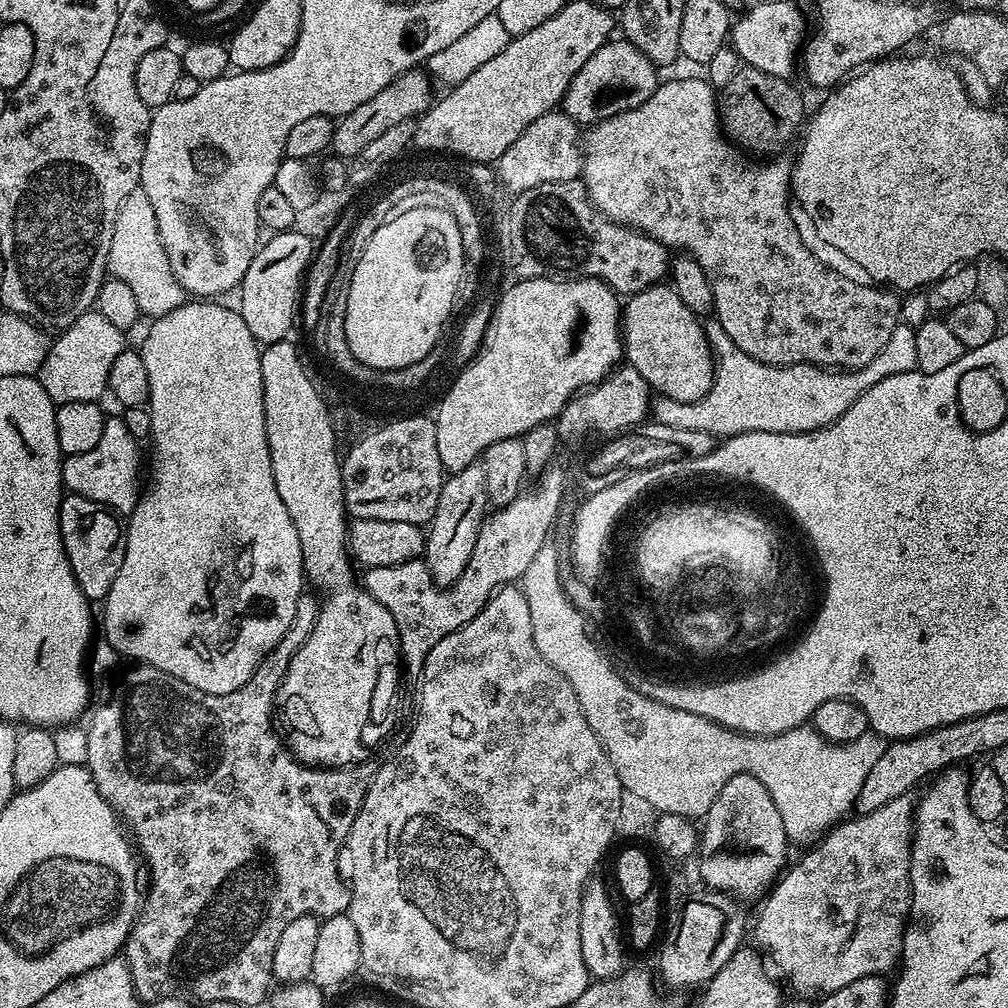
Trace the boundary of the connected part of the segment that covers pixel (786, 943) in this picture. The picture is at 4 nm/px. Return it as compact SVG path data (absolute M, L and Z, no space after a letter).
M911 795L893 798L870 814L857 815L856 820L848 818L836 824L812 846L817 848L809 847L809 852L792 869L789 867L767 893L764 909L756 920L755 943L761 949L769 948L776 955L777 962L784 967L792 983L793 993L810 994L808 992L816 992L819 988L824 994L842 992L848 989L850 982L858 982L858 978L880 976L897 967L912 906L912 799Z

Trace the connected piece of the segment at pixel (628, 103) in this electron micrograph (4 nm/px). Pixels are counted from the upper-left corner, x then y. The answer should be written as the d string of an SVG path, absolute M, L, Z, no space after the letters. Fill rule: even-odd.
M609 38L605 44L598 46L598 50L594 50L594 54L590 54L590 58L586 58L586 66L574 74L563 98L562 110L577 125L595 125L610 116L642 106L642 102L654 94L658 83L656 72L657 65L651 64L646 54L642 54L642 50L638 50L631 42L623 38ZM607 88L625 88L625 92L614 97L612 104L600 104L600 95Z

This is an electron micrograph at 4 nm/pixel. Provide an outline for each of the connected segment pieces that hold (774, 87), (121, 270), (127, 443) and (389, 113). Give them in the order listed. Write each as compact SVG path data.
M739 67L730 82L718 92L720 122L727 139L735 142L741 149L772 152L768 154L779 153L776 151L796 131L796 135L801 131L806 120L804 100L792 82L791 79L766 74L757 68Z
M135 188L128 195L126 202L122 202L120 213L116 215L107 271L134 290L134 298L138 298L138 306L145 317L165 316L185 303L184 287L174 278L166 250L162 246L158 218L154 218L154 206L150 206L150 198L146 198L141 188Z
M123 418L105 419L98 446L94 446L94 450L86 450L86 454L69 456L63 461L65 489L69 493L104 504L117 514L131 514L140 501L142 491L140 448L141 445L130 434L130 430L126 430Z
M427 71L403 72L401 76L394 78L394 82L390 82L390 86L378 90L378 94L370 98L370 102L362 102L362 106L339 117L336 133L332 136L331 151L345 162L355 161L370 142L382 137L391 127L421 117L434 103L432 86L434 84Z

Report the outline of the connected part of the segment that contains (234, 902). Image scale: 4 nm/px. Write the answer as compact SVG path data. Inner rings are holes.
M311 594L300 596L298 610L294 610L294 622L290 622L290 630L282 634L278 646L274 646L274 650L266 654L258 670L250 674L250 682L246 682L246 686L238 686L238 690L230 690L230 694L217 696L206 694L202 690L194 690L194 686L186 686L186 682L166 674L166 670L158 670L149 664L133 663L128 666L132 668L126 669L124 677L117 682L112 697L93 714L92 721L88 724L88 745L84 748L85 754L88 755L86 767L91 772L102 798L106 798L106 802L115 810L117 817L126 825L146 865L147 875L148 872L152 875L152 889L149 892L147 889L142 911L136 917L136 924L122 949L123 959L127 960L132 975L136 998L141 1002L151 1002L163 996L173 995L174 990L183 990L185 993L193 992L205 1005L210 1002L234 1002L238 1006L244 1006L244 1004L260 1004L263 1000L265 1003L270 996L268 983L273 983L274 980L272 963L275 946L282 935L282 930L303 915L327 918L348 911L352 895L347 883L341 880L336 863L344 839L350 834L350 826L364 801L365 777L360 777L356 770L321 770L300 763L288 751L281 733L274 727L276 691L280 689L282 678L294 654L300 649L304 637L308 636L312 627L316 625L317 615L318 600L315 600Z

